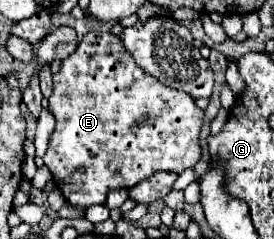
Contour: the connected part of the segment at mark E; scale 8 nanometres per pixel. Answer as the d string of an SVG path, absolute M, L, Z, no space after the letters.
M86 33L76 53L62 61L60 71L54 75L54 93L48 99L48 111L54 115L56 127L42 159L66 201L80 209L104 203L112 189L130 189L158 171L180 175L200 161L198 133L204 111L196 107L188 93L162 85L138 67L130 51L122 45L122 39L112 33Z

